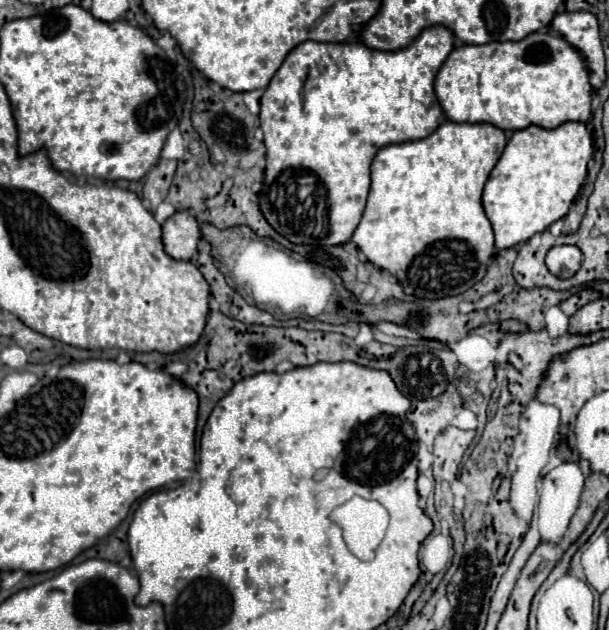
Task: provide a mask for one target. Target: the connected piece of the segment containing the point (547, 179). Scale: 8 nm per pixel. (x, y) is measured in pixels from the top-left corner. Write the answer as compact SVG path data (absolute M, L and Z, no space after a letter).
M578 121L562 123L556 129L530 125L514 131L482 193L482 207L494 229L494 245L498 249L514 247L562 219L580 193L592 151L592 137Z

